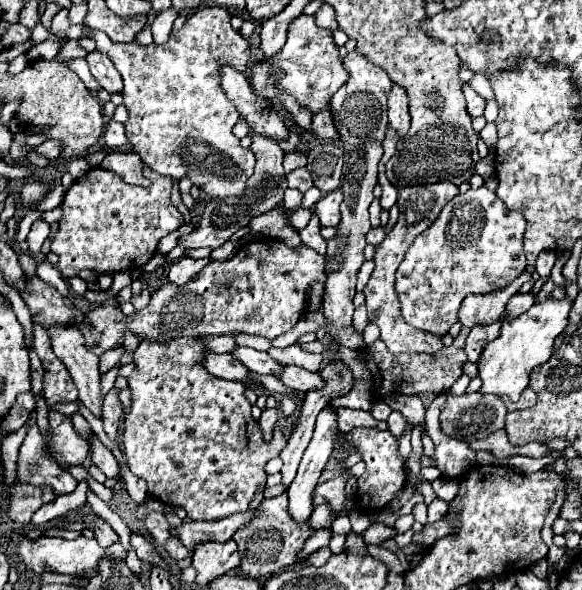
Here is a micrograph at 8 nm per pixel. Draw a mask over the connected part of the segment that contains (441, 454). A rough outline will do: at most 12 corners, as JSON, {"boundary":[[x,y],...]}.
{"boundary":[[447,393],[425,411],[425,431],[435,441],[437,469],[461,477],[475,465],[465,441],[441,431]]}

